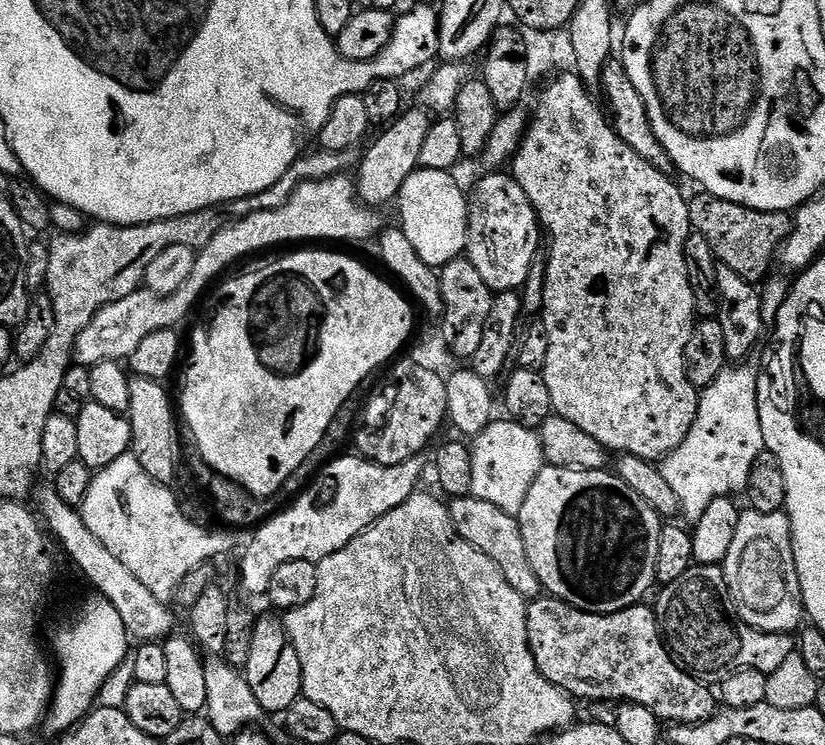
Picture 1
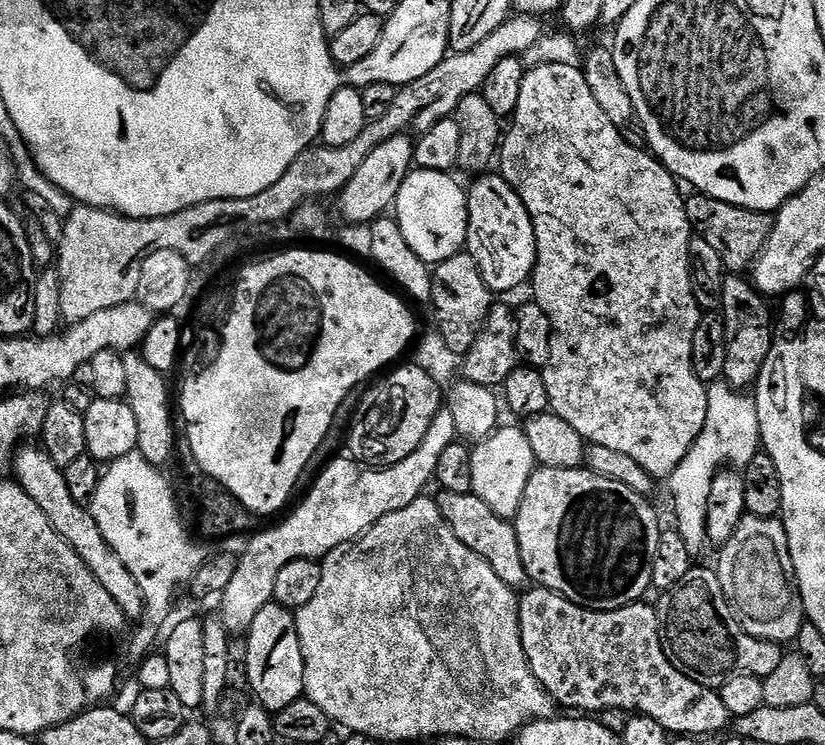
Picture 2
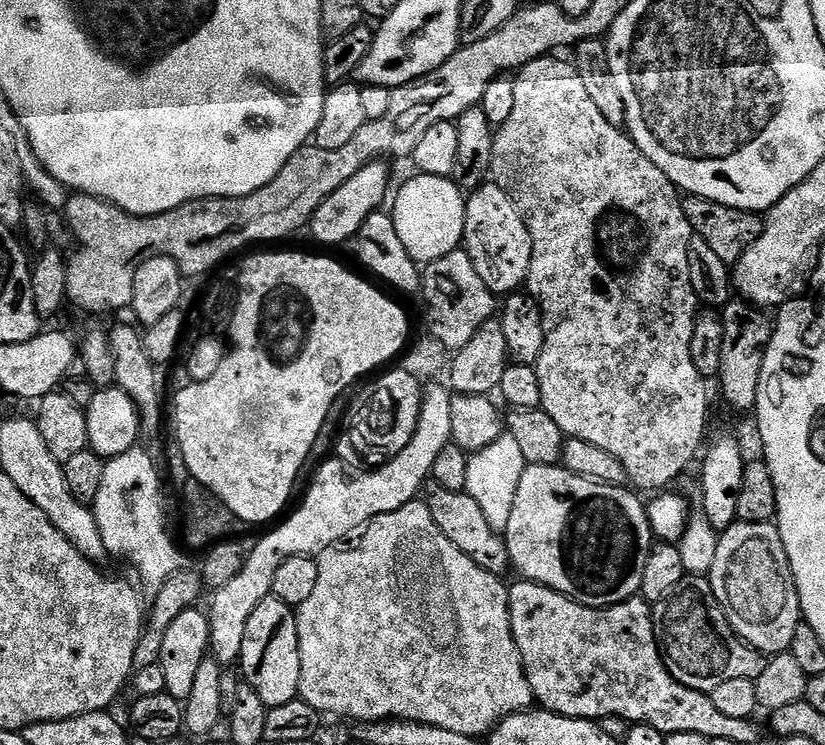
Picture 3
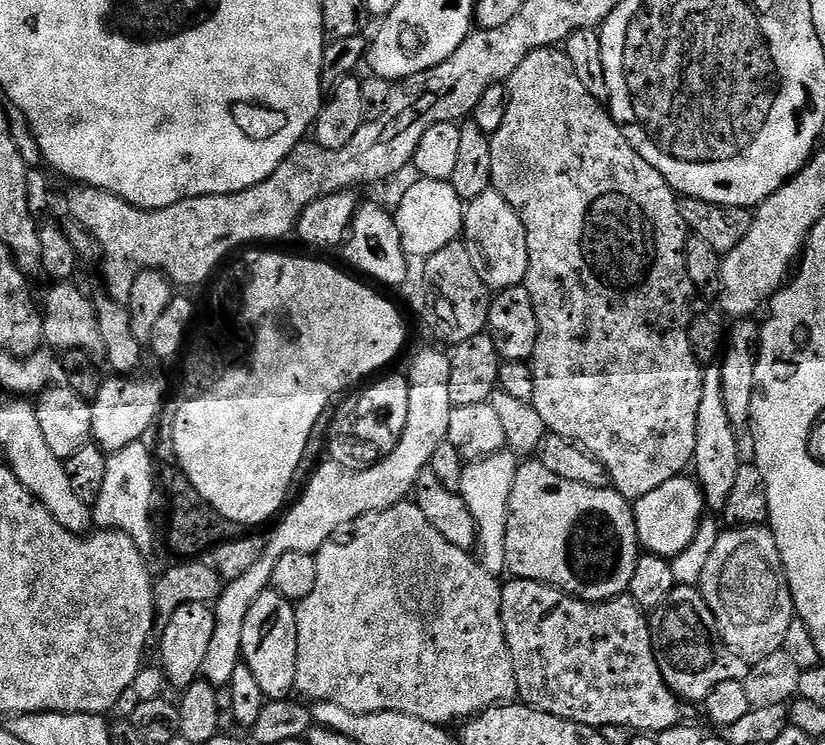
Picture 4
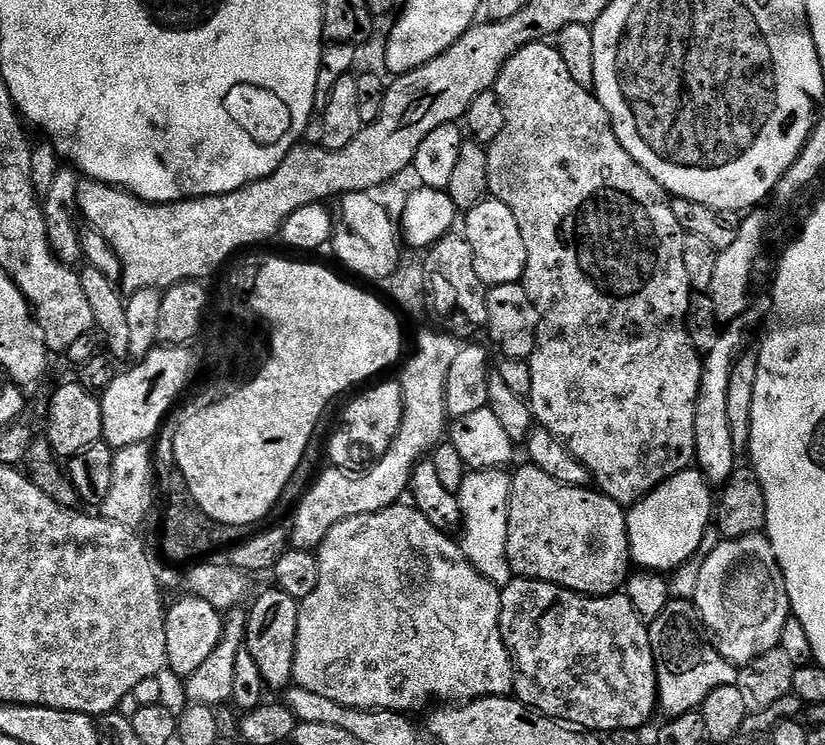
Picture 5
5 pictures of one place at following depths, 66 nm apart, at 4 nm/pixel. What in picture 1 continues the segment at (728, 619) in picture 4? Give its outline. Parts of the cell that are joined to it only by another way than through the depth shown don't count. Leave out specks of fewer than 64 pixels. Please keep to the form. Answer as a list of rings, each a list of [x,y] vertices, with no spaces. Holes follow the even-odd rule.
[[[751,507],[741,511],[730,554],[726,554],[722,567],[728,587],[727,599],[739,623],[763,632],[789,634],[805,623],[802,586],[794,562],[792,527],[787,511],[762,514]]]

